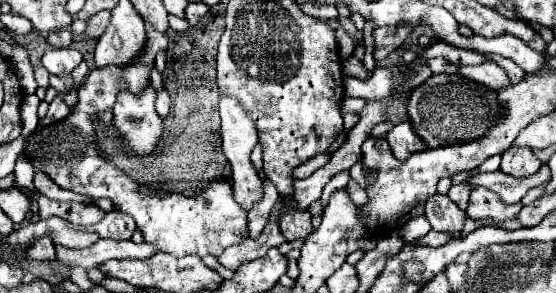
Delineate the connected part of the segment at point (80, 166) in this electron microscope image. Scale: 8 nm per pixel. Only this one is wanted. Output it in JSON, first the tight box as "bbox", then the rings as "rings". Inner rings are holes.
{"bbox":[24,23,248,257],"rings":[[[148,23],[146,29],[148,29],[148,41],[140,59],[126,69],[106,67],[92,71],[86,77],[84,85],[80,87],[80,101],[74,105],[74,111],[64,121],[50,125],[48,129],[42,127],[36,133],[32,133],[26,139],[24,153],[30,157],[30,163],[34,165],[36,171],[48,173],[62,189],[78,191],[90,197],[108,197],[122,213],[134,217],[138,229],[144,233],[144,239],[148,243],[160,245],[160,251],[170,253],[174,257],[184,257],[184,255],[204,257],[206,253],[218,257],[224,249],[234,245],[236,241],[244,241],[248,231],[246,213],[234,201],[232,187],[226,181],[208,185],[196,197],[184,197],[172,193],[164,199],[158,199],[154,195],[140,193],[140,185],[132,181],[124,171],[120,171],[104,157],[100,157],[96,147],[92,117],[98,111],[110,111],[116,101],[116,93],[120,89],[130,89],[132,93],[140,93],[150,81],[150,71],[156,53],[168,47],[166,33],[158,33]]]}

